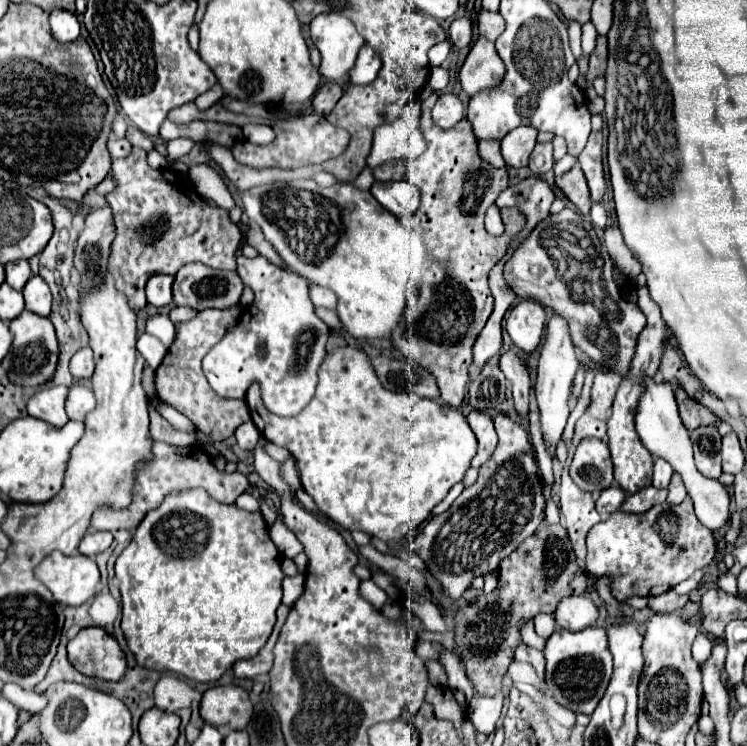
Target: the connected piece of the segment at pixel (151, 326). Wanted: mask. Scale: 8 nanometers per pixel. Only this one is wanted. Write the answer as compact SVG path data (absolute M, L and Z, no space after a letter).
M154 314L146 320L146 332L160 338L164 346L170 346L174 342L174 324L166 314Z

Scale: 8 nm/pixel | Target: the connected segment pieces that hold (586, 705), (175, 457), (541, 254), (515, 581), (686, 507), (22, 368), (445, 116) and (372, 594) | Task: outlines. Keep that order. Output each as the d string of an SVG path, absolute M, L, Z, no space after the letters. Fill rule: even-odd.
M590 626L580 632L558 628L542 650L546 658L546 686L552 698L572 712L592 714L612 676L612 654L608 650L606 628Z
M156 442L152 446L154 452L154 460L148 464L142 464L136 476L136 486L134 486L134 500L126 510L98 510L92 518L92 528L94 530L134 530L146 516L146 512L158 508L164 498L172 492L184 492L184 490L192 490L192 488L204 488L208 492L210 498L222 502L222 504L234 504L234 500L246 492L250 488L250 482L244 474L234 472L234 474L226 474L226 472L218 472L210 458L206 456L206 452L198 446L170 446L170 444L162 444Z
M564 208L556 216L550 216L548 222L550 220L552 224L536 226L536 230L528 236L528 240L520 244L520 248L514 252L514 256L504 266L504 278L510 284L510 288L516 292L516 296L536 300L542 306L548 306L554 312L564 314L564 318L568 318L568 324L570 324L574 346L584 350L594 362L602 366L610 366L610 370L616 370L624 376L628 374L628 366L630 366L630 360L632 360L632 354L638 342L638 334L644 328L646 318L636 304L630 304L622 298L620 288L614 282L614 264L608 252L602 250L602 244L596 236L592 222L588 226L588 222L584 222L580 214L568 208ZM536 266L540 268L538 272L534 272Z
M544 522L532 538L526 538L500 562L498 588L456 612L456 644L460 646L462 662L476 694L496 696L502 690L502 678L512 662L512 650L516 650L520 642L522 620L540 612L552 614L564 596L584 592L586 574L576 564L566 530L560 524L548 526Z
M690 498L682 504L668 506L658 504L646 514L628 514L618 510L610 514L608 520L596 524L588 532L588 556L586 556L586 570L594 578L610 578L612 596L618 602L624 602L630 596L658 596L672 590L676 584L688 579L696 572L708 566L716 556L716 542L712 532L696 518Z
M24 310L18 318L10 322L10 332L14 334L12 350L2 360L2 368L6 370L10 382L16 386L42 386L48 380L52 380L58 364L58 354L60 354L58 338L52 322L48 318Z
M440 94L432 108L432 118L440 128L452 128L464 118L464 106L456 94Z
M366 580L366 582L360 584L360 596L362 596L366 602L370 602L372 606L376 606L376 610L382 610L384 602L388 600L386 592L384 592L380 586L376 586L372 580Z

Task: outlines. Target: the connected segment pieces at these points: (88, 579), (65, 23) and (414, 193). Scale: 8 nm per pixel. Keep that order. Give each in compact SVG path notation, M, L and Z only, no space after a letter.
M52 552L34 568L34 574L54 594L54 598L66 606L84 604L96 594L100 582L96 562L80 552L74 552L72 556Z
M66 10L50 12L50 28L52 28L52 36L62 44L74 42L80 36L80 24L76 20L76 14Z
M404 180L398 182L376 182L370 190L376 200L394 216L398 218L406 218L412 216L418 208L420 202L420 194L418 190Z

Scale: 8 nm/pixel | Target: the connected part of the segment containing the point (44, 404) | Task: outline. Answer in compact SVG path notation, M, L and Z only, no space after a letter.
M54 386L54 388L44 388L36 392L28 400L28 414L58 428L64 426L68 422L68 416L64 410L66 394L68 394L66 386Z

